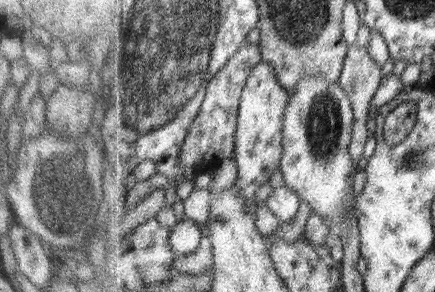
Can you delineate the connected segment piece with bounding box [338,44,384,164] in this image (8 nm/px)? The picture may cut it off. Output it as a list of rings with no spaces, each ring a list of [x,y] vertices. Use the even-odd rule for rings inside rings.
[[[353,44],[348,50],[341,78],[338,80],[344,91],[348,93],[349,100],[352,100],[354,108],[355,126],[353,126],[353,141],[349,147],[349,154],[355,160],[355,164],[361,159],[361,154],[365,152],[367,144],[367,122],[369,122],[369,110],[371,110],[372,100],[383,80],[383,70],[379,64],[370,55],[368,46],[358,46]]]

